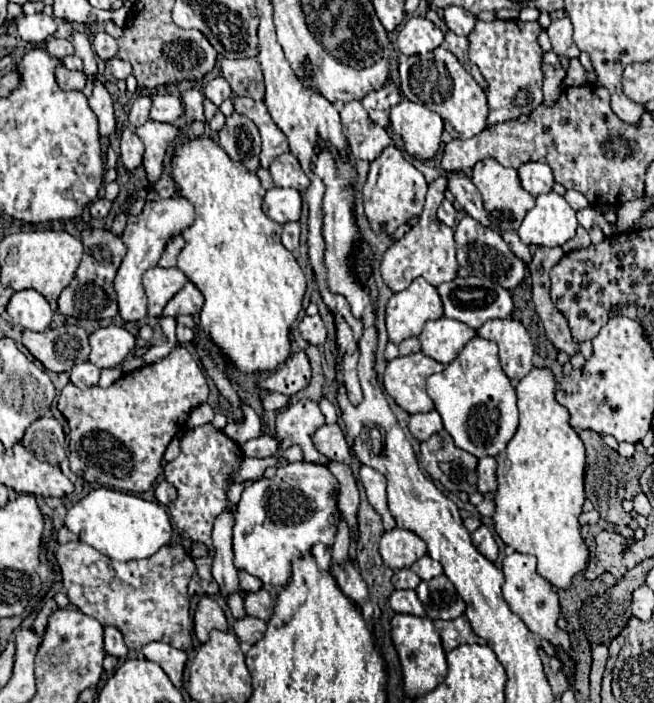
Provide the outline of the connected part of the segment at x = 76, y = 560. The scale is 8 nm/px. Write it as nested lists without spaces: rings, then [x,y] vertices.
[[[76,541],[60,545],[56,549],[56,559],[70,603],[102,625],[116,627],[126,637],[128,649],[140,651],[150,641],[164,641],[182,651],[192,645],[192,619],[186,589],[196,567],[182,545],[164,545],[148,559],[112,563],[96,549]]]

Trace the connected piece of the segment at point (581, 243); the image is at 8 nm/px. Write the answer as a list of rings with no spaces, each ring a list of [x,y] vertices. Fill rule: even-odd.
[[[580,227],[578,231],[576,231],[576,237],[572,239],[572,241],[568,241],[562,249],[568,253],[568,251],[574,251],[574,249],[584,249],[584,247],[590,247],[591,240],[589,237],[589,233]]]

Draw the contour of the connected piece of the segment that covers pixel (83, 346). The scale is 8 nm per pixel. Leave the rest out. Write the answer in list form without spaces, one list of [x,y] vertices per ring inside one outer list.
[[[74,325],[46,329],[42,333],[26,329],[22,343],[52,373],[68,373],[68,369],[72,369],[76,361],[88,361],[90,353],[88,333]]]

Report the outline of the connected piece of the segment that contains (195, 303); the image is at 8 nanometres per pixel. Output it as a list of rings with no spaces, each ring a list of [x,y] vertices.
[[[186,283],[184,285],[184,289],[180,291],[180,293],[176,293],[170,301],[168,301],[168,305],[166,305],[166,309],[164,309],[164,315],[170,315],[170,317],[178,317],[178,315],[198,315],[200,313],[200,309],[202,309],[202,305],[204,305],[204,297],[202,297],[202,293],[198,291],[198,287],[194,285],[194,283]]]

